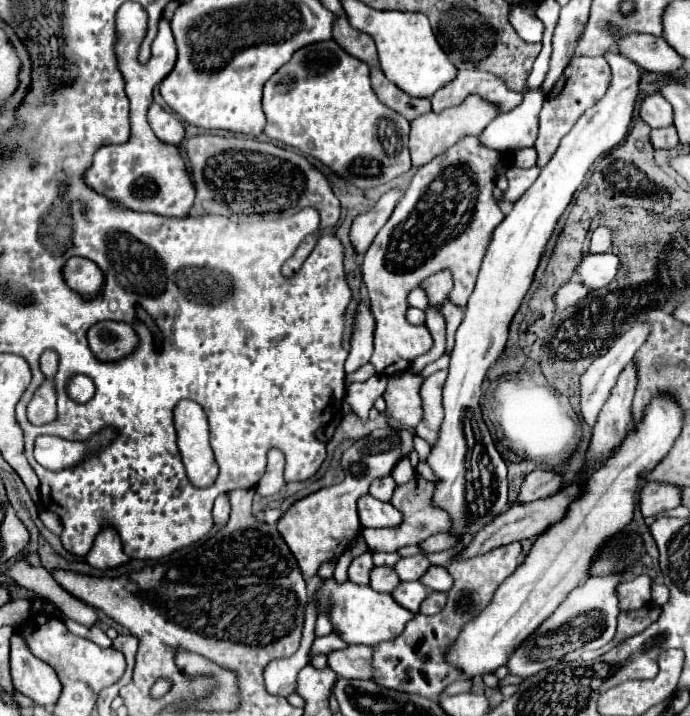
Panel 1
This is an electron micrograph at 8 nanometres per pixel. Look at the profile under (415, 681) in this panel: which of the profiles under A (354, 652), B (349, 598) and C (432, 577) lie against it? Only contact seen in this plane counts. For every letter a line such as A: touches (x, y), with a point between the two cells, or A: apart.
A: touches (370, 663)
B: touches (395, 636)
C: touches (451, 579)

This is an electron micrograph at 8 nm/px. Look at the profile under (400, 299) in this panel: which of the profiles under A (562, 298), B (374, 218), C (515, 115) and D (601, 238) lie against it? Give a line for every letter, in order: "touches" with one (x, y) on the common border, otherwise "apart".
A: apart
B: touches (383, 224)
C: touches (489, 148)
D: apart

